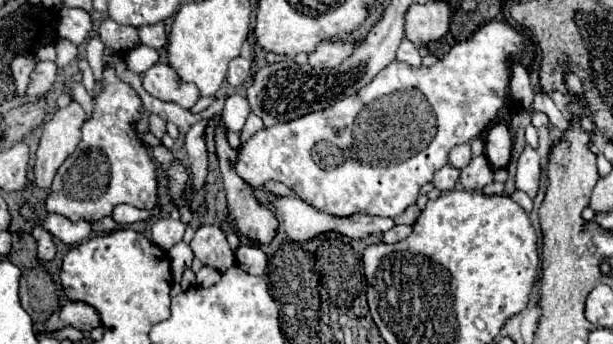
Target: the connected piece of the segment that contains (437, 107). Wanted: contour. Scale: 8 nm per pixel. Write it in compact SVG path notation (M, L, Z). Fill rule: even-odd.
M491 20L477 28L469 40L455 44L433 66L413 68L405 62L393 60L357 94L341 98L325 110L263 128L253 134L239 150L237 174L253 188L263 188L265 180L283 182L311 208L339 218L355 214L397 218L407 206L417 202L421 186L431 182L433 174L449 162L449 150L457 144L471 142L495 120L499 110L505 106L511 62L517 62L523 52L523 34L507 22Z

